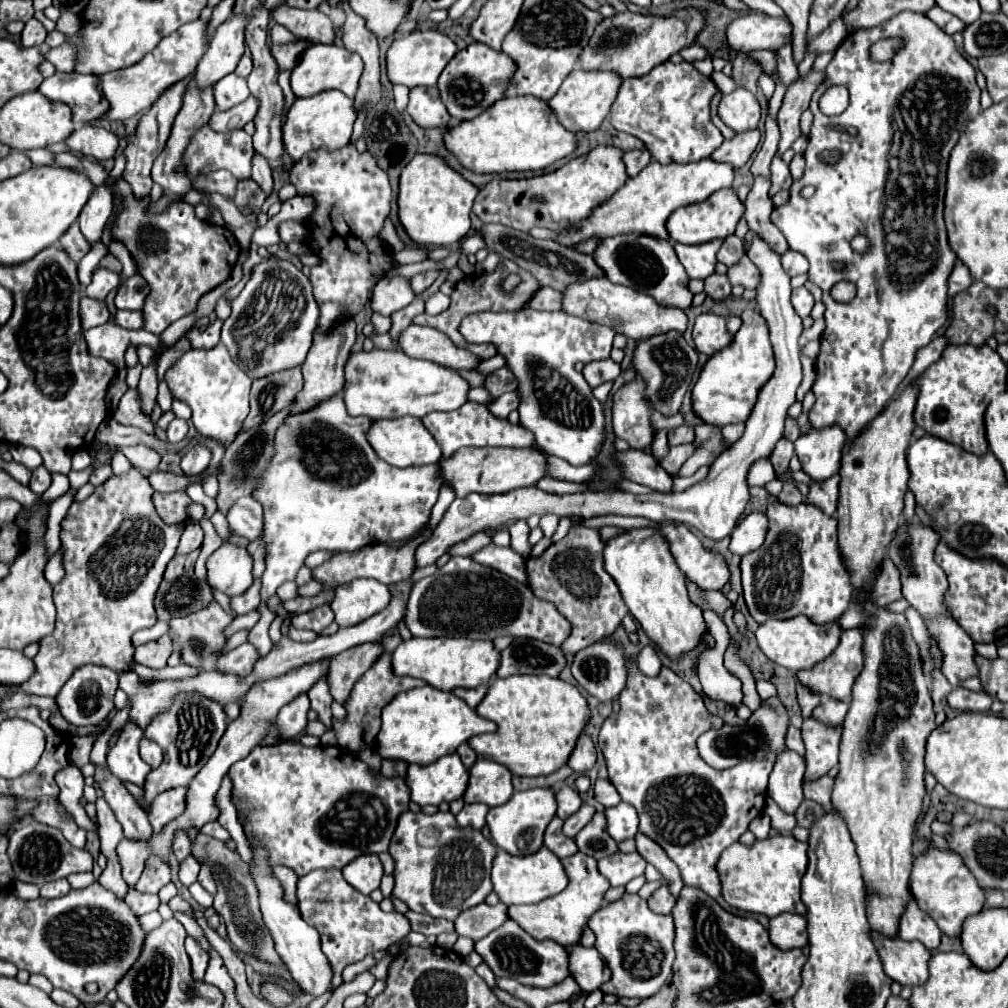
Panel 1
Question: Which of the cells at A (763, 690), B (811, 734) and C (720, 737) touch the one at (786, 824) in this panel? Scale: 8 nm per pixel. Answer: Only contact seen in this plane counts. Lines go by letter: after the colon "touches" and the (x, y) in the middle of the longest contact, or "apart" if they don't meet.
A: apart
B: apart
C: apart

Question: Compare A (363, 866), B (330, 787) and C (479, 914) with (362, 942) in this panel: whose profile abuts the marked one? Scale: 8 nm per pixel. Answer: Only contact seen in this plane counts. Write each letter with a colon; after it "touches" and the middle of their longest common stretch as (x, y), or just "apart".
A: touches (353, 886)
B: touches (321, 868)
C: apart

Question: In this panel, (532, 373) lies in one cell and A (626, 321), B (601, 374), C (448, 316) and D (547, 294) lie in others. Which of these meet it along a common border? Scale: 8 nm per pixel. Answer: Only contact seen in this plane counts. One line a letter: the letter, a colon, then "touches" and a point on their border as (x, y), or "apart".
A: touches (589, 320)
B: touches (596, 360)
C: touches (482, 311)
D: touches (541, 310)

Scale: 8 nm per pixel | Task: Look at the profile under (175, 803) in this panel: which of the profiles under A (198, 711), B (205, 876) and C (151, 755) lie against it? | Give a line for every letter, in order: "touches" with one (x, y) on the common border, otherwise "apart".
A: touches (167, 791)
B: apart
C: apart

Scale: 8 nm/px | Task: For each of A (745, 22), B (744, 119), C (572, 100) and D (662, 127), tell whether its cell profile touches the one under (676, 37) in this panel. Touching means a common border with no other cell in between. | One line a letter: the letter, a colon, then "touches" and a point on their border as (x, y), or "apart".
A: apart
B: apart
C: touches (602, 69)
D: touches (646, 72)

